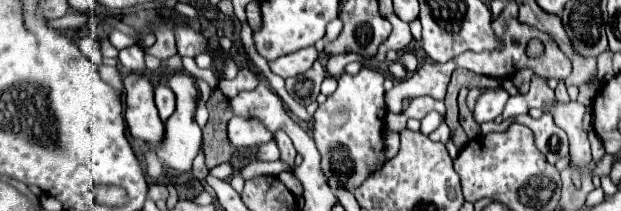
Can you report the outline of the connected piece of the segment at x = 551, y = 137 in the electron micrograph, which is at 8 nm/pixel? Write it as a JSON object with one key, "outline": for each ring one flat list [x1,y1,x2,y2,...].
{"outline":[[522,114,522,116,516,116,514,120,520,124,526,124,534,132,536,146,550,164,556,164,560,158,568,156,566,132,556,126,550,114,544,114,540,120,534,120,530,114]]}

